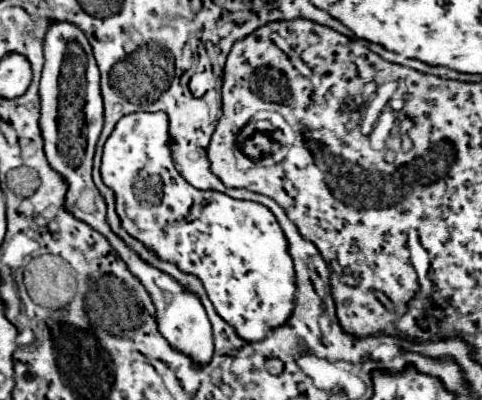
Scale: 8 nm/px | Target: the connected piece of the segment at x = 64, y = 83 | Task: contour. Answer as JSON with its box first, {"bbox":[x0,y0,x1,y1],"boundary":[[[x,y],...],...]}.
{"bbox":[39,23,139,257],"boundary":[[[51,23],[43,47],[45,47],[45,67],[39,85],[39,99],[41,99],[39,129],[43,137],[43,151],[47,163],[67,183],[67,195],[65,195],[67,211],[71,211],[75,219],[87,223],[97,233],[101,233],[123,255],[139,257],[109,229],[105,221],[105,201],[91,179],[95,143],[103,129],[103,99],[99,91],[99,69],[91,45],[79,27],[71,23]]]}

